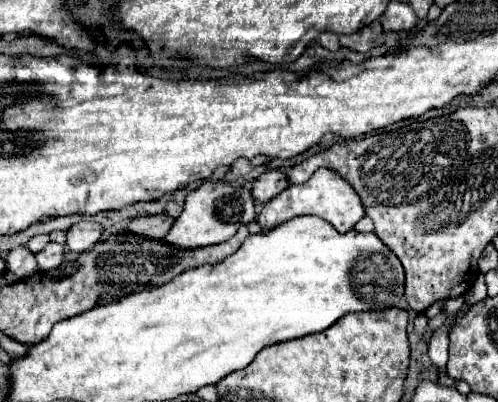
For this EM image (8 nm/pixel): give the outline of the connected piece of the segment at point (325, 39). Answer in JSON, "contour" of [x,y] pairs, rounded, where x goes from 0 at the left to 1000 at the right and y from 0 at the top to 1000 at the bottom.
{"contour":[[[647,77],[639,87],[639,107],[663,127],[675,127],[683,112],[679,112],[679,87],[675,82],[663,82],[663,77]]]}

